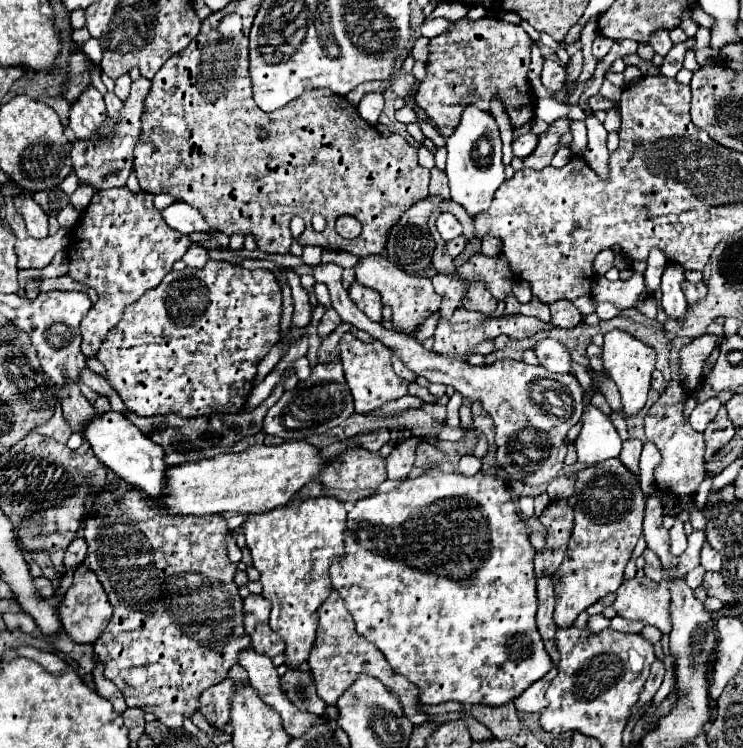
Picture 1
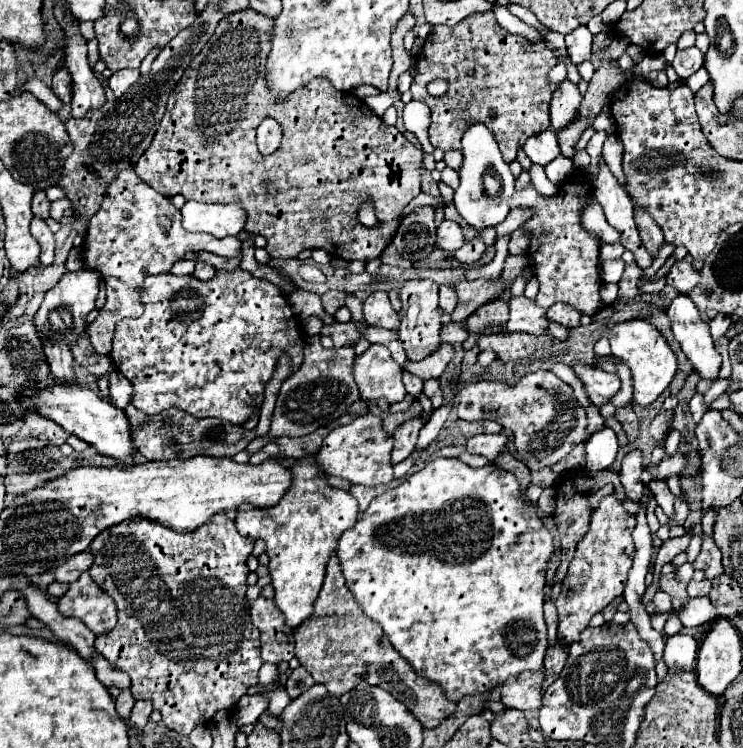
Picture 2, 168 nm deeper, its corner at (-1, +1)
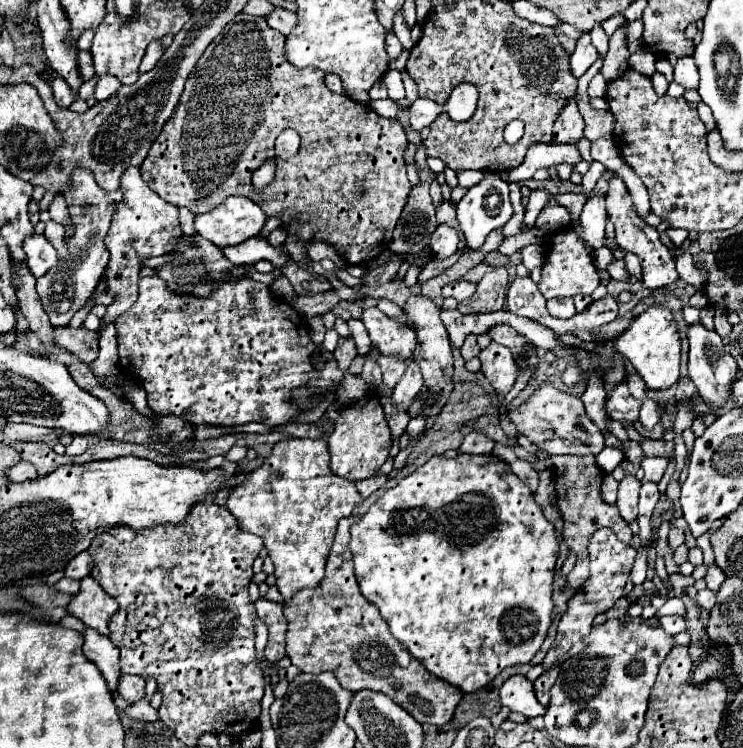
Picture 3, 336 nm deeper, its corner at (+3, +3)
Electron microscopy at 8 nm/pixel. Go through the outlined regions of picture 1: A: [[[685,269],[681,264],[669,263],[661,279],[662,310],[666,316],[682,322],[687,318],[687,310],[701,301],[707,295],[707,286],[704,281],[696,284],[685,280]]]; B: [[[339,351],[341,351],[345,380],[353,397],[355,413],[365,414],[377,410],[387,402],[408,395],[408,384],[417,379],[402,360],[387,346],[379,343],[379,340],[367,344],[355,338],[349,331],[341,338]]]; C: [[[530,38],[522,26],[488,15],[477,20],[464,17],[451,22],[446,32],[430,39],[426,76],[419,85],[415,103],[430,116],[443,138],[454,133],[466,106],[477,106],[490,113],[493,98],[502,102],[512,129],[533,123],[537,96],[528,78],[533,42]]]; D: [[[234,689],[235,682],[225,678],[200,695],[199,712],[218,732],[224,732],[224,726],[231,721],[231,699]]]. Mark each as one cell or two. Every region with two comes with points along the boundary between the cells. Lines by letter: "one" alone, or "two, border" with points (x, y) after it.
A: two, border (684, 279), (680, 287), (689, 306)
B: two, border (392, 352), (390, 354), (390, 366), (395, 373), (409, 382)
C: one
D: one

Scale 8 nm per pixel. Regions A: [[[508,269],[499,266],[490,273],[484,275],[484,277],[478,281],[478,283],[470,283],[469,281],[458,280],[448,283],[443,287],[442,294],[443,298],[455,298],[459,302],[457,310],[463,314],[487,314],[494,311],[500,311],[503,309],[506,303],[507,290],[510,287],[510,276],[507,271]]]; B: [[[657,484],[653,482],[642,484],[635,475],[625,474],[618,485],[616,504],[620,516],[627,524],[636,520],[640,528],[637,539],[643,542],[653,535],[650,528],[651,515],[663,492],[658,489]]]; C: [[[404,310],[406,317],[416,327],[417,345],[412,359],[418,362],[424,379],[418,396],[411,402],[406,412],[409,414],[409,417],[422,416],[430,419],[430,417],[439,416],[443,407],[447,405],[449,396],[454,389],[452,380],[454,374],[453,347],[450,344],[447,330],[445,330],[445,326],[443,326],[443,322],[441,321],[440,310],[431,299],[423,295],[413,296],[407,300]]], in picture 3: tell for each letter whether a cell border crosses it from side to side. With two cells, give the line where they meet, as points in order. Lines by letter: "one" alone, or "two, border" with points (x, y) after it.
A: two, border (477, 283), (474, 292), (459, 302)
B: two, border (642, 484), (637, 501), (636, 520)
C: one

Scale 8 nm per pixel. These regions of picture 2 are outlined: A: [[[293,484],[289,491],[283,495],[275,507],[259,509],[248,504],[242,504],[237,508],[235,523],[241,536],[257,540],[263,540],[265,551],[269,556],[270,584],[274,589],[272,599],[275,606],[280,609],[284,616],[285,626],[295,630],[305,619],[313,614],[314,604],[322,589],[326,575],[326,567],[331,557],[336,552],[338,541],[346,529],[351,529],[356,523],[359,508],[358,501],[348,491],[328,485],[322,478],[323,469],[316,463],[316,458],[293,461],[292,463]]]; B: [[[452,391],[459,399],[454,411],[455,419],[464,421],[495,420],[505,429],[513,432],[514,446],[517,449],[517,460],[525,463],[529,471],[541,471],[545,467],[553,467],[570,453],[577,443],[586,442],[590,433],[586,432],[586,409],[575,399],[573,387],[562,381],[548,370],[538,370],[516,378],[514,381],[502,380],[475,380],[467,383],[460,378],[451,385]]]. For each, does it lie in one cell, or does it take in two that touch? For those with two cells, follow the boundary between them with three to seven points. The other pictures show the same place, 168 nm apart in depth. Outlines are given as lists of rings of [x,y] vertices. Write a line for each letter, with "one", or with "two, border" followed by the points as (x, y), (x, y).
A: one
B: one

